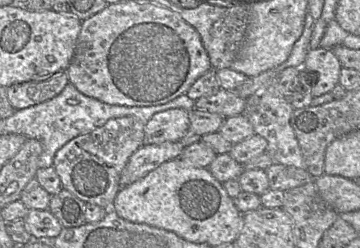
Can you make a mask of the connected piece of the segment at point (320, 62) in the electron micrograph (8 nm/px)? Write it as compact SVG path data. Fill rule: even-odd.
M330 48L310 49L302 68L319 73L318 82L310 82L313 97L332 92L339 84L342 65Z

